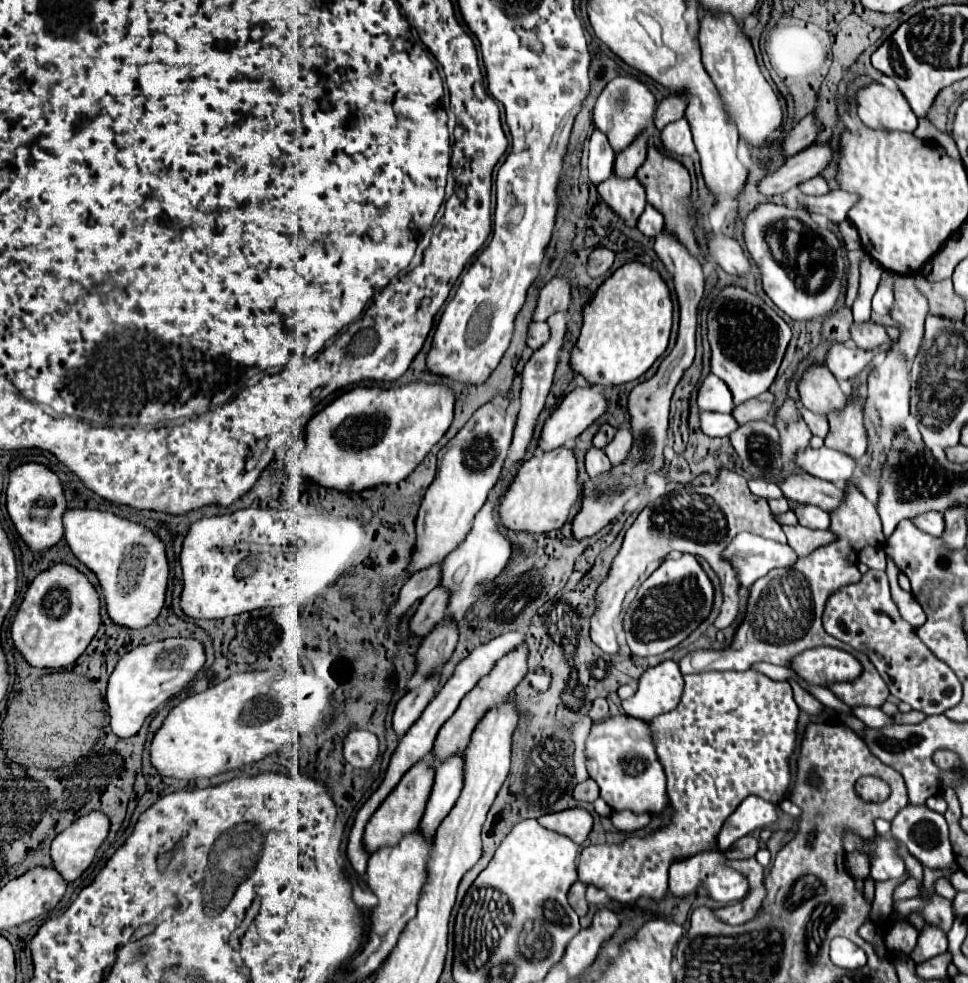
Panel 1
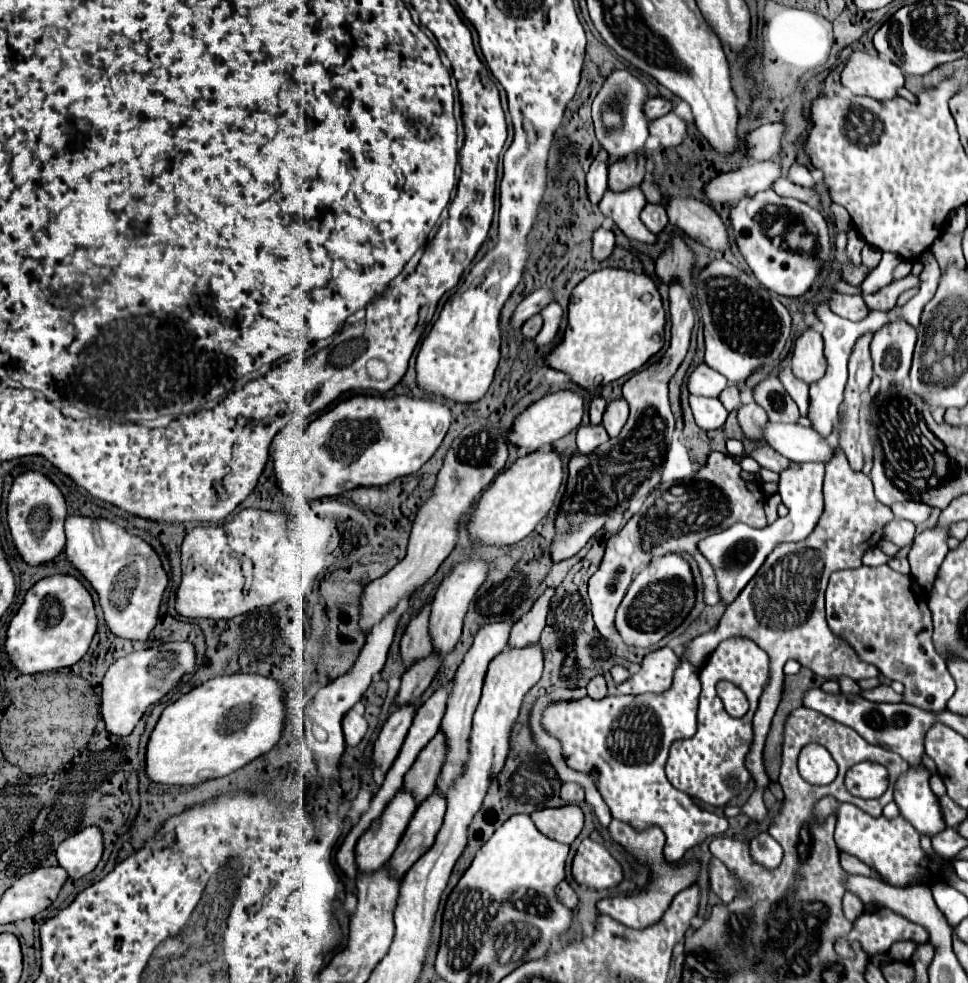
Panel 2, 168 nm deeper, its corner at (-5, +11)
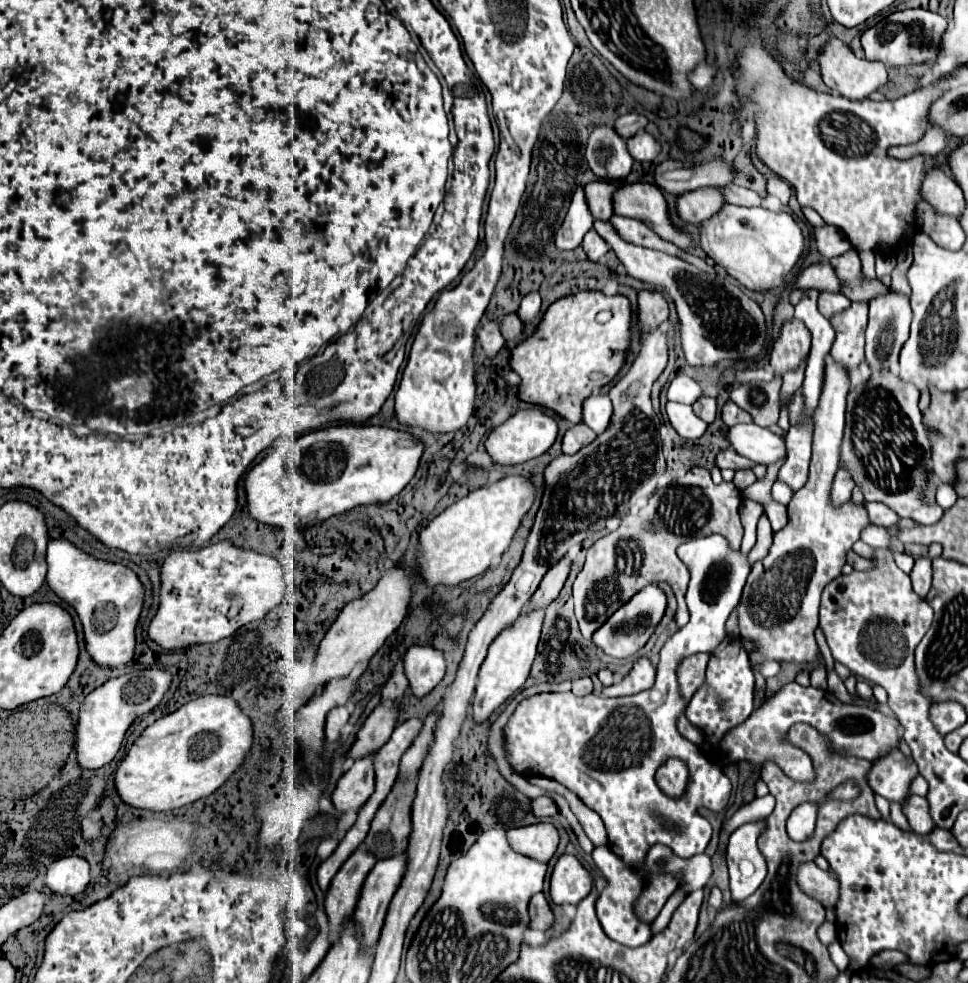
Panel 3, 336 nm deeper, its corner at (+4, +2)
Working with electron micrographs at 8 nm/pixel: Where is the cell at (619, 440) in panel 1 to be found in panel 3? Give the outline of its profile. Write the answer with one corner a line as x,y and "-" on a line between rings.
593,395
589,397
589,401
585,401
583,423
589,425
597,435
609,427
611,415
613,415
613,407
607,395

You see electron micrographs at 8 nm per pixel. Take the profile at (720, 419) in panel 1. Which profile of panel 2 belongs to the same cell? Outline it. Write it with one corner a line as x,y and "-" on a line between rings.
690,396
688,398
696,424
702,430
716,430
726,422
726,408
720,404
718,398
704,398
704,396

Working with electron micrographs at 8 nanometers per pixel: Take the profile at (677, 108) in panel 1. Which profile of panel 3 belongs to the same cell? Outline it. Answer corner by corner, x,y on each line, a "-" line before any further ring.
639,113
621,115
621,117
615,121
617,133
621,133
625,139
629,139
629,137
633,137
635,133
639,133
641,129
645,129
645,125
647,125
647,117
645,117
645,115
639,115

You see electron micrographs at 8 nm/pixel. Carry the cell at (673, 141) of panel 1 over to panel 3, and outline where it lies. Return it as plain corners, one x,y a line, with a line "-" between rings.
637,133
627,139
627,145
629,153
633,153
633,159
637,161
653,161
661,151
661,145
651,133

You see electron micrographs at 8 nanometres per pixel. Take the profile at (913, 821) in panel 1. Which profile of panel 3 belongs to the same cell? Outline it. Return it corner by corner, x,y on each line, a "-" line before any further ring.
899,749
889,753
889,757
883,757
881,761
875,761
873,763
873,771
869,771
869,785
873,787
873,791
877,795
883,795
887,801
893,801
893,803
899,803
899,805
905,805
907,797
911,795
909,787
911,787
911,781
919,775
919,769
915,765
913,759
907,759

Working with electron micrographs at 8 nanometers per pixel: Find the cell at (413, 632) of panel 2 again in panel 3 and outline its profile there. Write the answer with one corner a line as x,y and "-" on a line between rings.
399,661
391,673
391,677
387,679
385,683
385,689
383,689
383,701
385,699
391,699
391,701
397,701
403,697
405,689
407,689
409,681
405,677
405,667
403,667
403,661

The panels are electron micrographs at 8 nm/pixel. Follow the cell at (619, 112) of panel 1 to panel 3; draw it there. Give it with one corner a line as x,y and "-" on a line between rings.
599,123
593,127
585,157
591,171
601,179
609,177
609,181
625,179
633,165
633,157
627,151
627,141
611,123

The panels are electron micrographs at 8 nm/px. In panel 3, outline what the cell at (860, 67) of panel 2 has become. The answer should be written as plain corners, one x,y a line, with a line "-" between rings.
835,37
821,51
819,65
821,65
821,77
823,77
825,85
851,101
863,101
887,83
887,67
883,63
855,57
853,51
849,49
849,45
845,45
843,41
839,41

